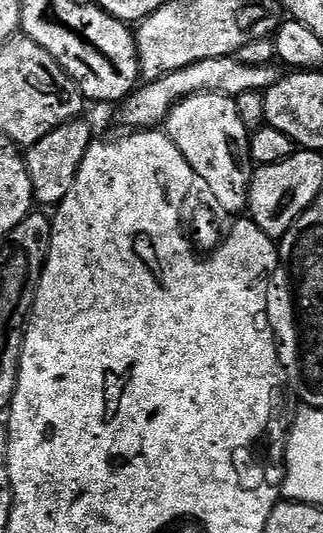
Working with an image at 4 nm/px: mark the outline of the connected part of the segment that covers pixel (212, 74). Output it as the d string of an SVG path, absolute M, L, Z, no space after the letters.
M235 56L196 61L196 65L188 65L179 71L168 73L154 83L139 86L129 99L117 108L118 119L126 129L158 129L165 124L172 108L182 99L190 95L229 95L237 97L240 93L253 91L266 92L272 85L276 85L280 78L277 66L265 63L264 65L244 65Z

